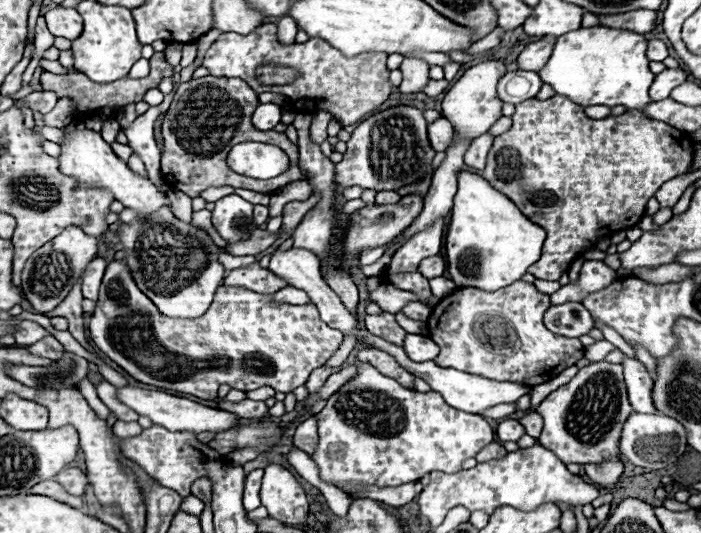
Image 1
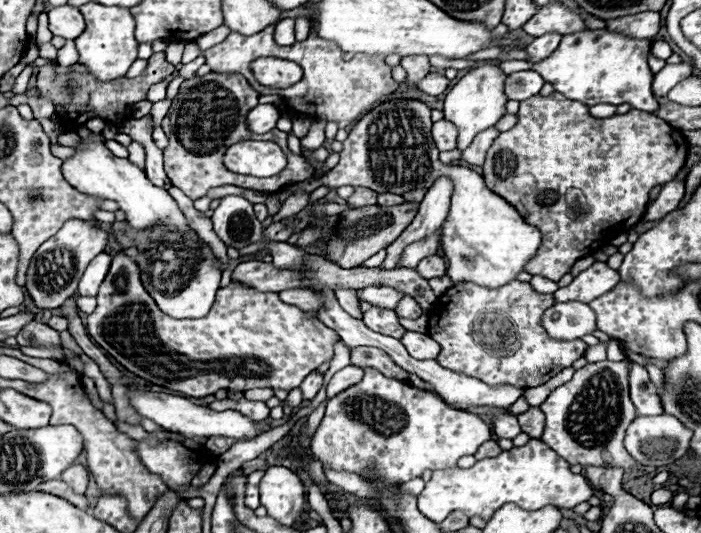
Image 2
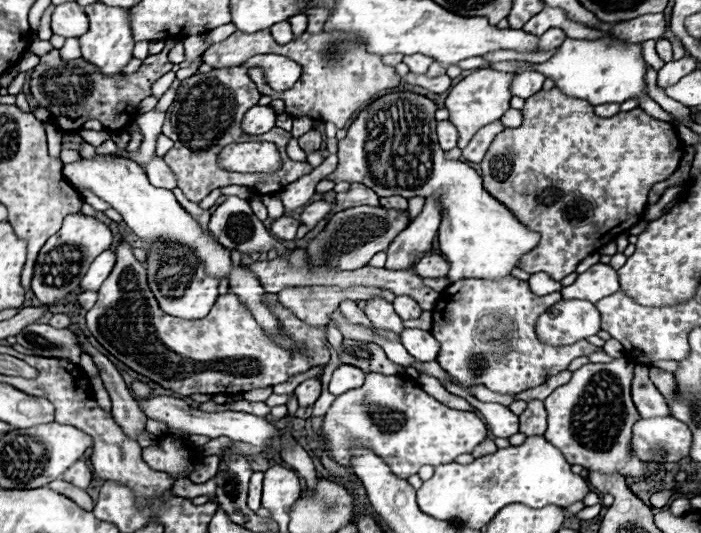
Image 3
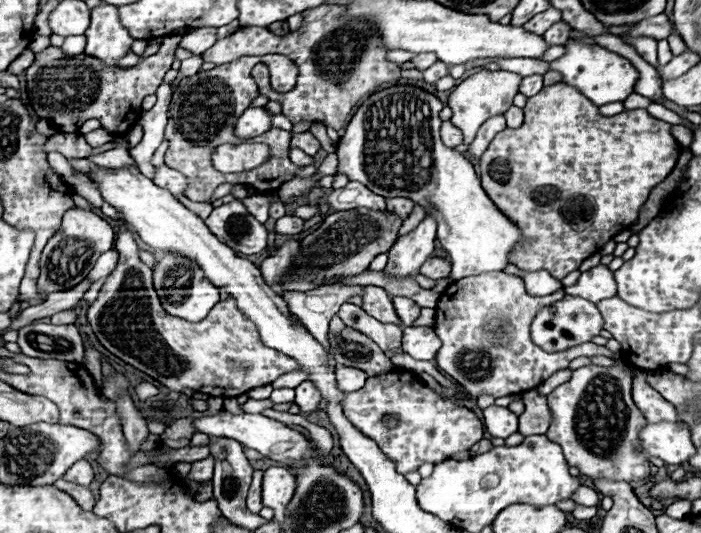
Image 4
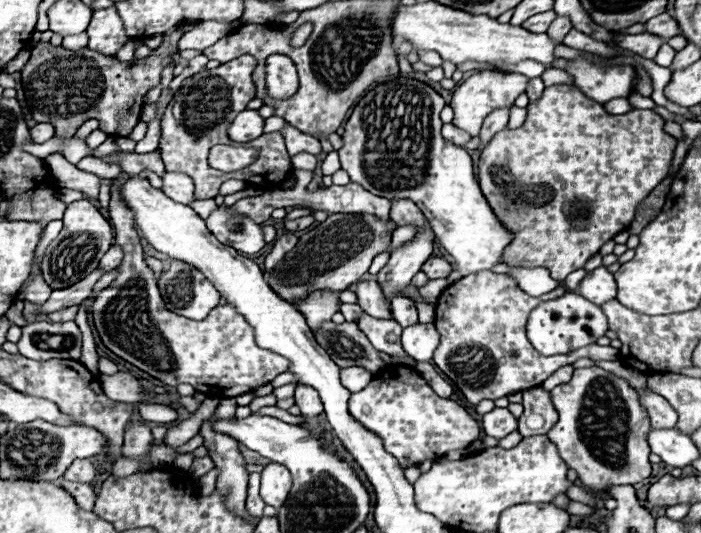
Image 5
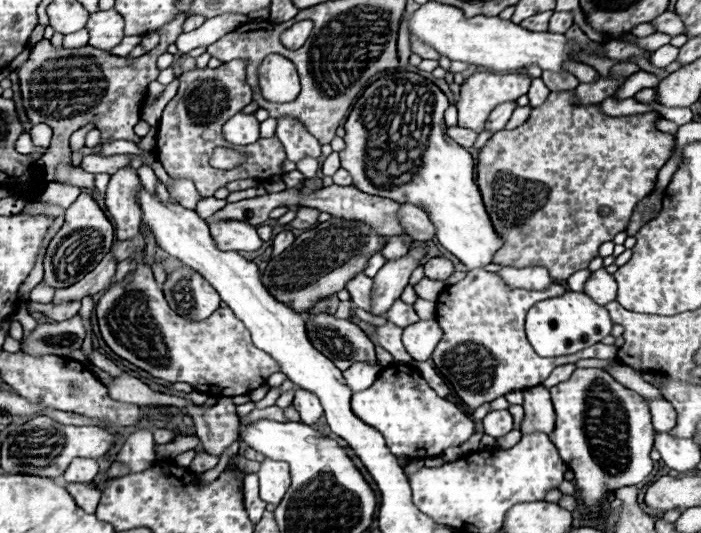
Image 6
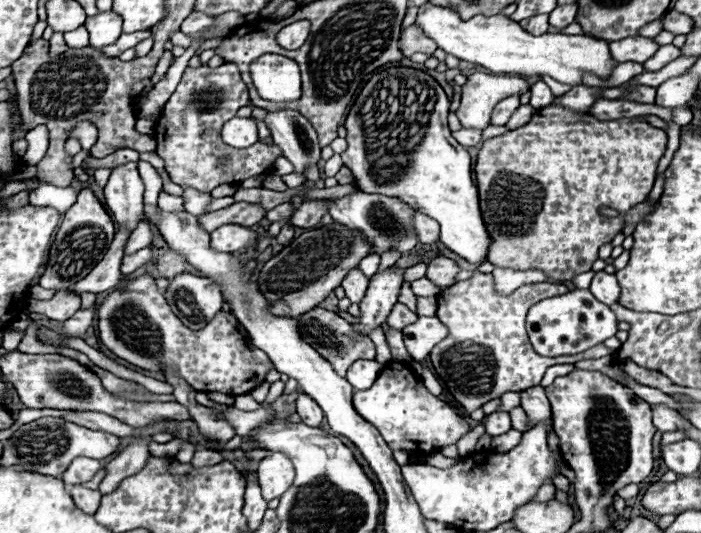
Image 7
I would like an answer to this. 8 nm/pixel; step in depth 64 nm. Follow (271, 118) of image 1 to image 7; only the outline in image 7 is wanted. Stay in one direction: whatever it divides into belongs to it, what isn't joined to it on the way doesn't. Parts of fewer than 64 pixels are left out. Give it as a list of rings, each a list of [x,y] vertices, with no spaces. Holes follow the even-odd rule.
[[[234,116],[222,128],[222,140],[234,148],[248,148],[258,142],[258,128],[254,118]]]

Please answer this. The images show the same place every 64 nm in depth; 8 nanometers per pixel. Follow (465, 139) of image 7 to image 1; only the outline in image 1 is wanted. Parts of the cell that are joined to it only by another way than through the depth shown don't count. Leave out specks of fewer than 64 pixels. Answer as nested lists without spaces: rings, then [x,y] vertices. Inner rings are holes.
[[[438,118],[428,124],[428,140],[434,152],[444,152],[450,144],[452,134],[454,134],[454,126],[444,118]]]

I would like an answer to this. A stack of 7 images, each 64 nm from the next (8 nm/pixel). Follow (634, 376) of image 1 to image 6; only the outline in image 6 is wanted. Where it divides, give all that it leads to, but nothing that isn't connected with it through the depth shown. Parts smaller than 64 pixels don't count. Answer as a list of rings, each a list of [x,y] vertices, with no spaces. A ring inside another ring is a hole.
[[[656,398],[648,400],[650,404],[650,414],[652,414],[652,426],[656,432],[670,432],[676,426],[676,410],[668,400]]]

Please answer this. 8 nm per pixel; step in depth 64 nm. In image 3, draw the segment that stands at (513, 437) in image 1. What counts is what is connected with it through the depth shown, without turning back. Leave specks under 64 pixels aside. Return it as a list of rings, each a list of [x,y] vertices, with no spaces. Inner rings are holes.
[[[446,382],[443,386],[448,392],[466,399],[474,408],[480,410],[490,426],[490,432],[496,438],[510,438],[518,434],[518,424],[516,424],[518,416],[512,414],[508,408],[496,403],[480,402],[455,384]]]

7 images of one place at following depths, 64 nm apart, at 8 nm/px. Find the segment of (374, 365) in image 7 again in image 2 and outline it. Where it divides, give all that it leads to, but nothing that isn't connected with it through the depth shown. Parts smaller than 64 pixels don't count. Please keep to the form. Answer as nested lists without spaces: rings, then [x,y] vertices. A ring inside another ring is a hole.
[[[348,364],[346,368],[342,368],[340,372],[336,372],[330,378],[330,382],[326,384],[326,394],[328,394],[328,398],[332,398],[332,396],[336,396],[336,392],[342,392],[344,388],[358,384],[360,380],[362,380],[362,370],[354,364]]]

